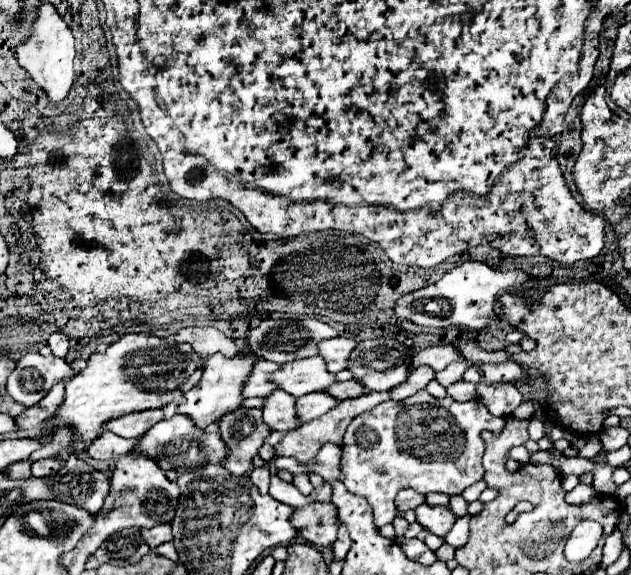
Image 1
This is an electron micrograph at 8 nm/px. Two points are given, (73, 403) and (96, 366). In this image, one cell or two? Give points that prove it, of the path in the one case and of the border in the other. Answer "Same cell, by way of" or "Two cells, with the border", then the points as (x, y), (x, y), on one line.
Same cell, by way of (94, 391)

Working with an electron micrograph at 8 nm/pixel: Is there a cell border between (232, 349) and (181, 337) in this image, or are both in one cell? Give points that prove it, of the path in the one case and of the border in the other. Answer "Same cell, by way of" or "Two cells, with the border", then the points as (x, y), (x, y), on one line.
Same cell, by way of (207, 337)

